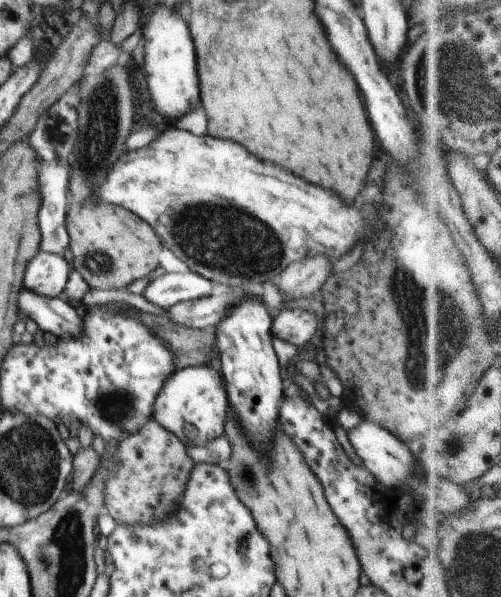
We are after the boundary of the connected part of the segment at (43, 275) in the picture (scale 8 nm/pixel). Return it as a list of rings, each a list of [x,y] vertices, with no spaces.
[[[40,251],[26,269],[24,287],[40,296],[58,298],[66,287],[70,268],[61,255]]]

